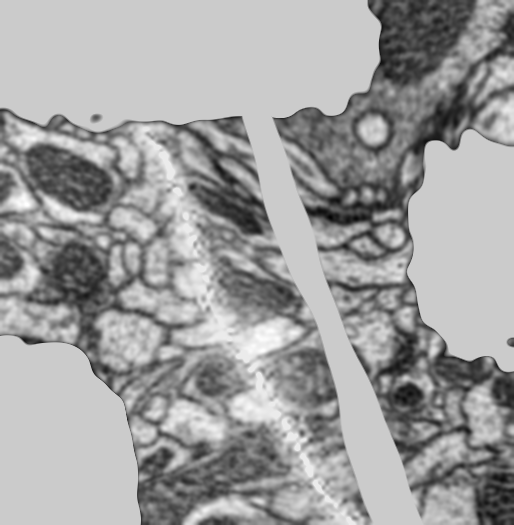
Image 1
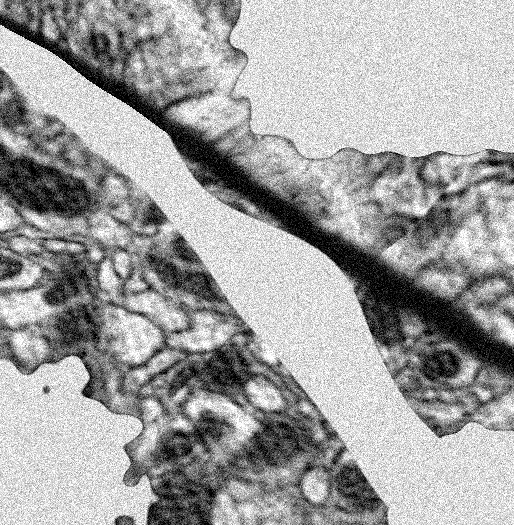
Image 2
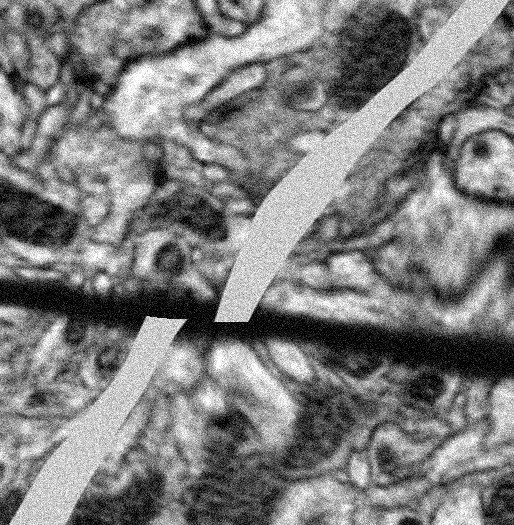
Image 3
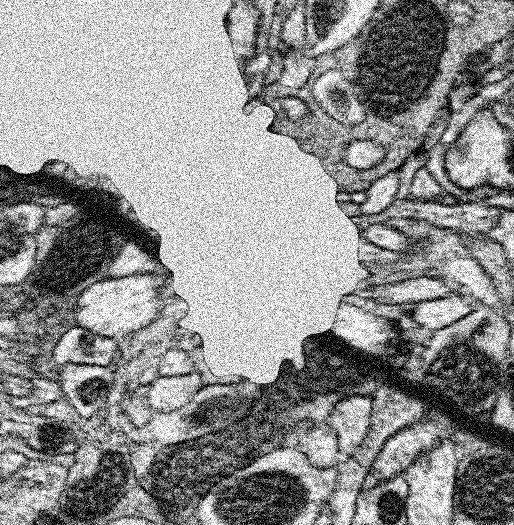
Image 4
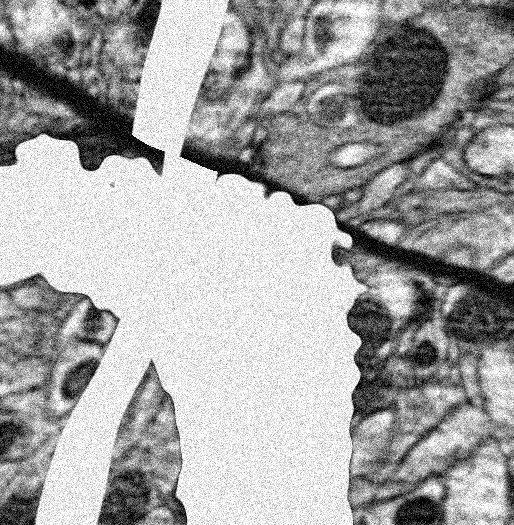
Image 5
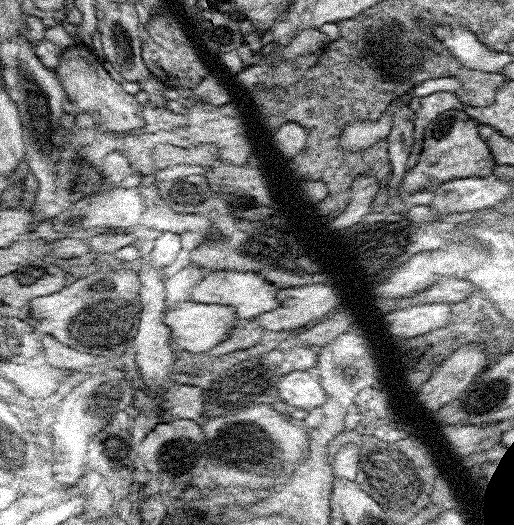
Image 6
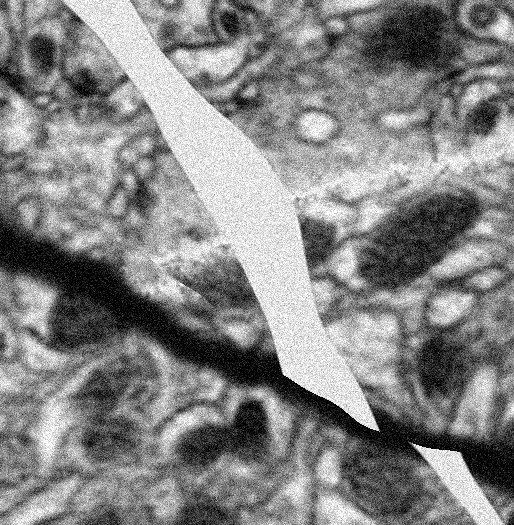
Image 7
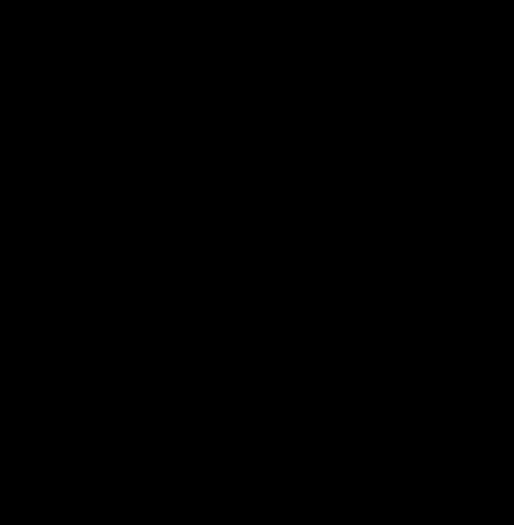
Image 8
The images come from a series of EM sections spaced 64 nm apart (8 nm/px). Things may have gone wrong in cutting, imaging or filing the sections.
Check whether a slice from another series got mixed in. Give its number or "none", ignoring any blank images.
none

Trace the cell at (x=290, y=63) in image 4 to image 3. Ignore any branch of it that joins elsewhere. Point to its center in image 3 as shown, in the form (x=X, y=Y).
(x=246, y=79)

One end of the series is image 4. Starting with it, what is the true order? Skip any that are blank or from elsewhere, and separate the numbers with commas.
4, 5, 1, 3, 2, 7, 6

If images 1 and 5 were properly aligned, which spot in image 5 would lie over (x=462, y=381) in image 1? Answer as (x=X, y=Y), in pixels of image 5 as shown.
(x=475, y=336)

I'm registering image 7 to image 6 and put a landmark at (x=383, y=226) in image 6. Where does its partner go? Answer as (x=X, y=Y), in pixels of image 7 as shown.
(x=449, y=201)

